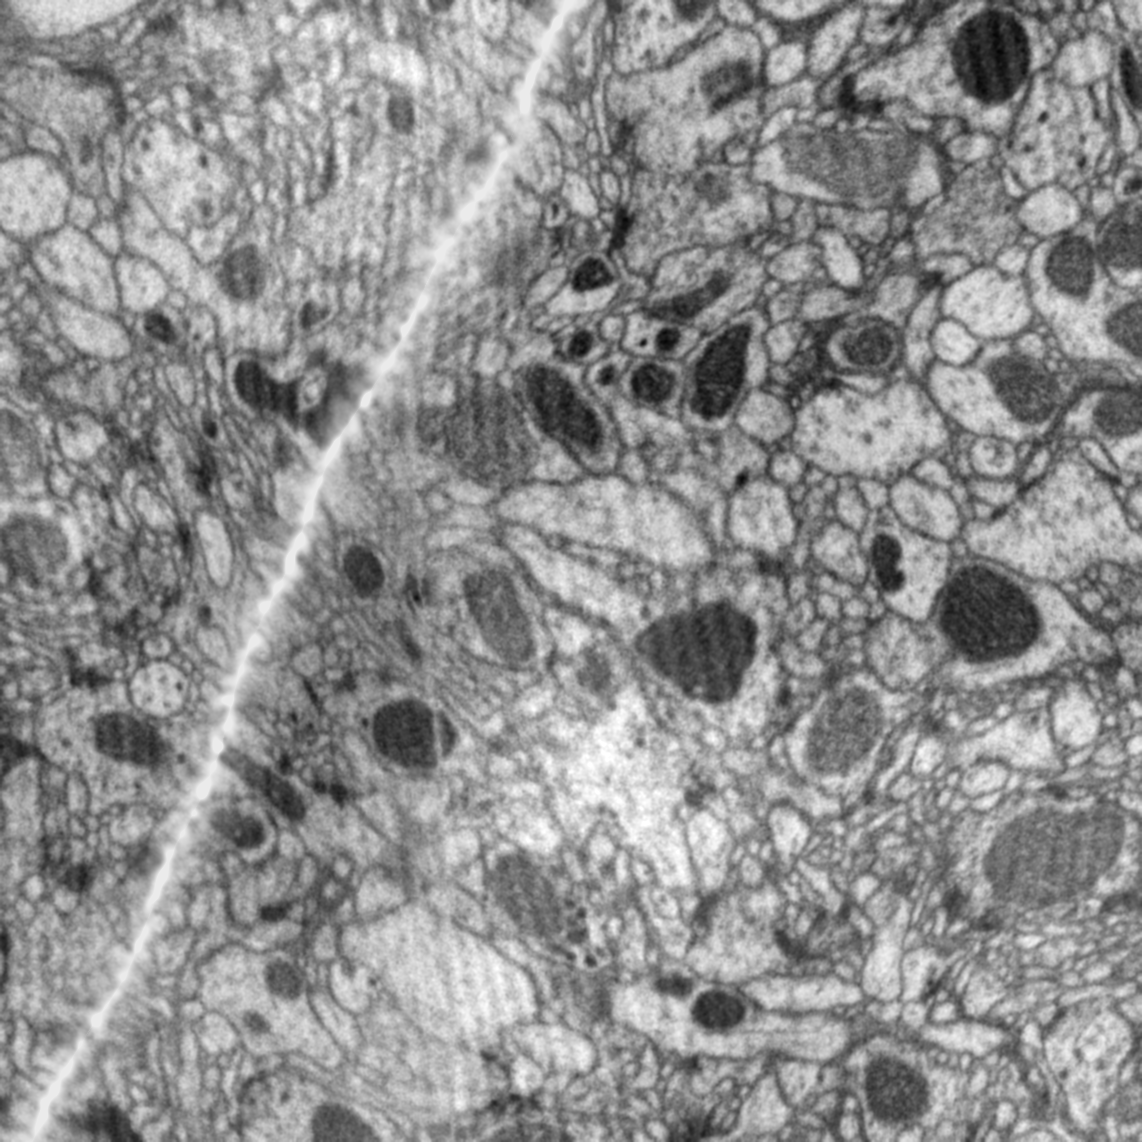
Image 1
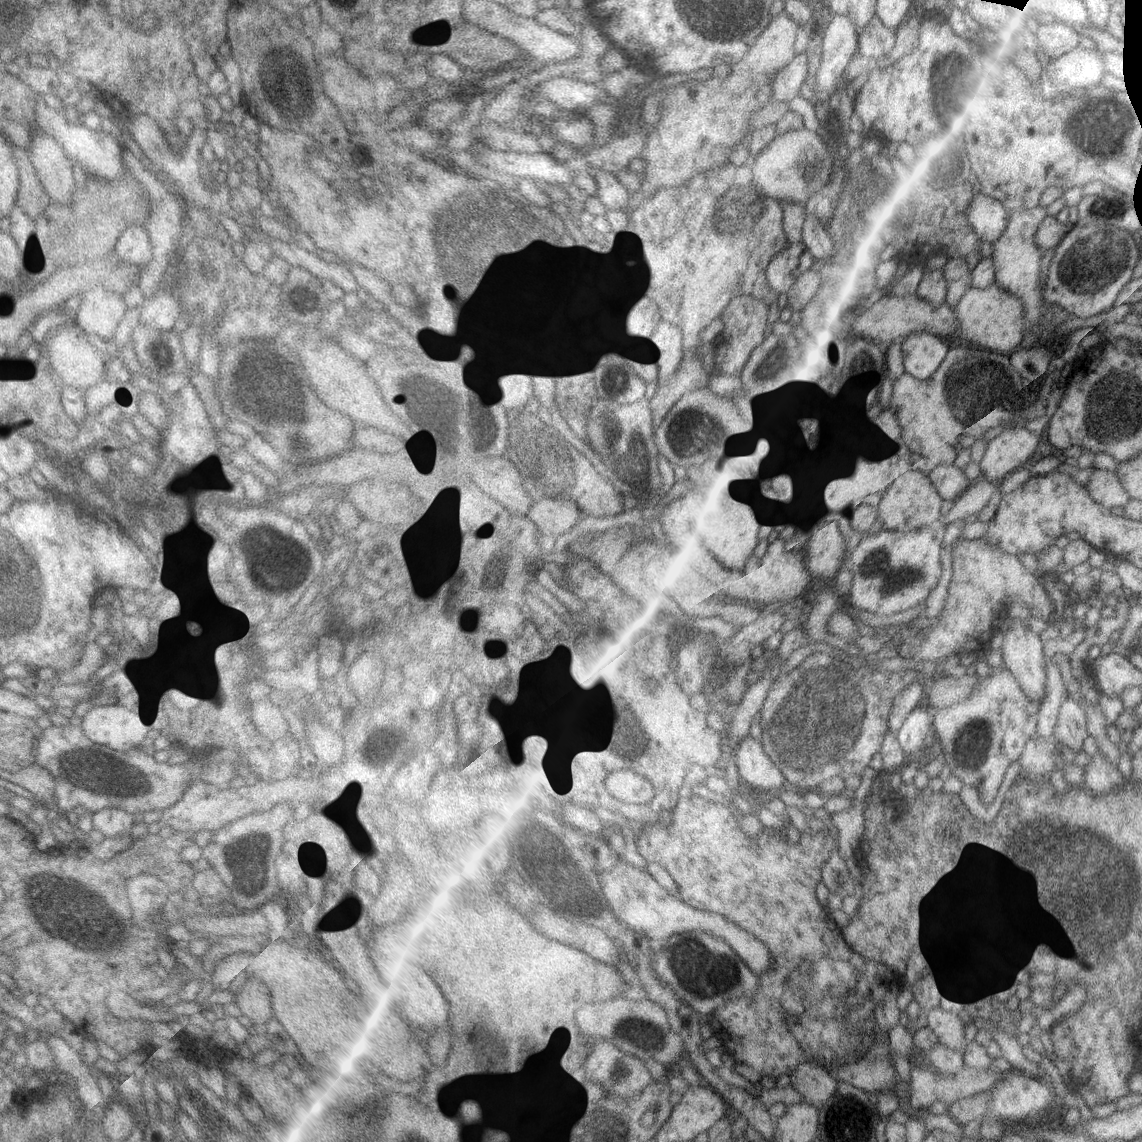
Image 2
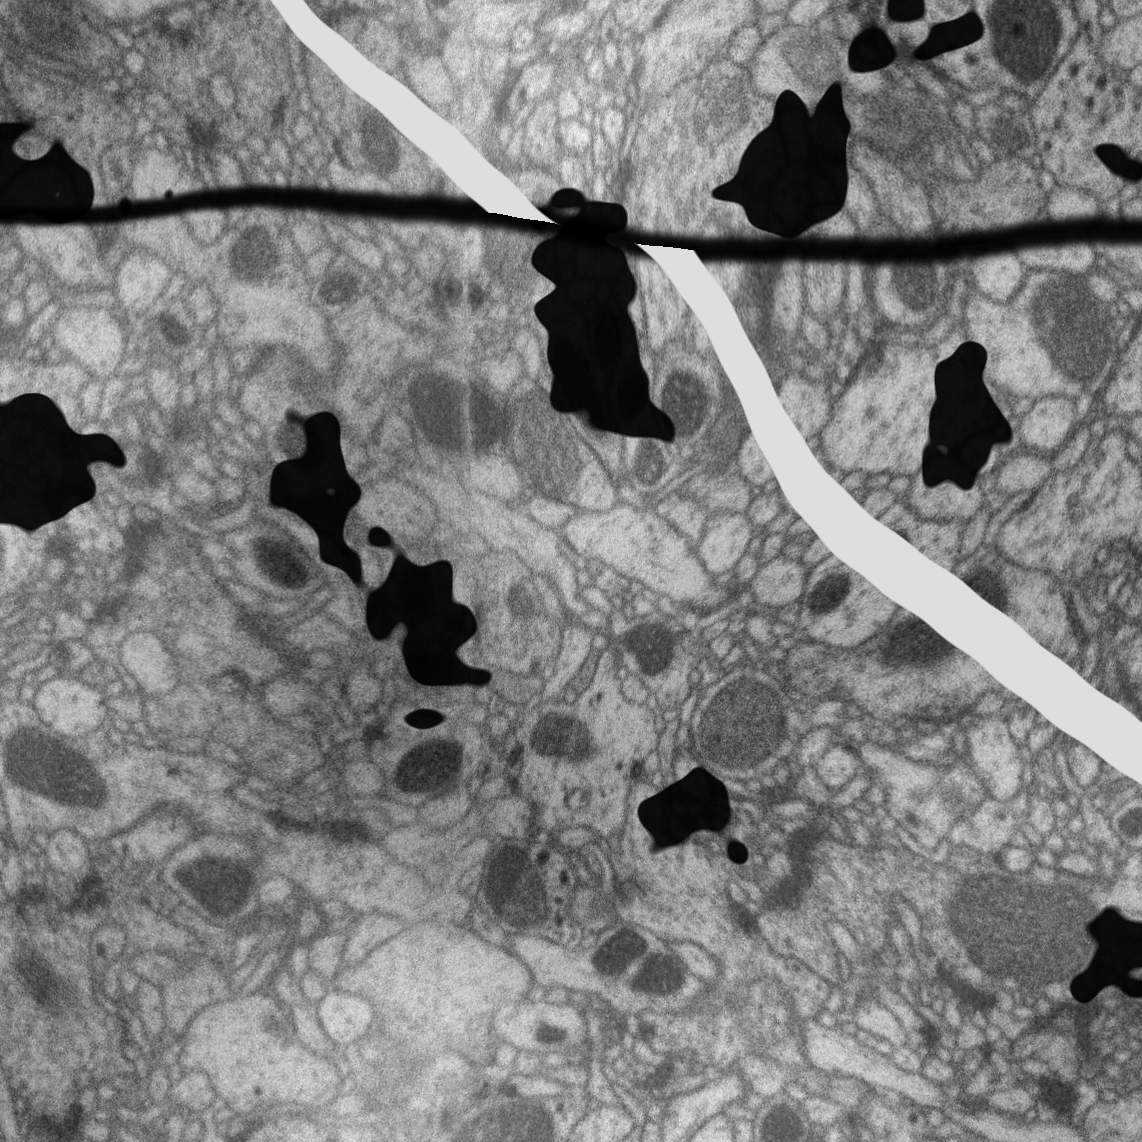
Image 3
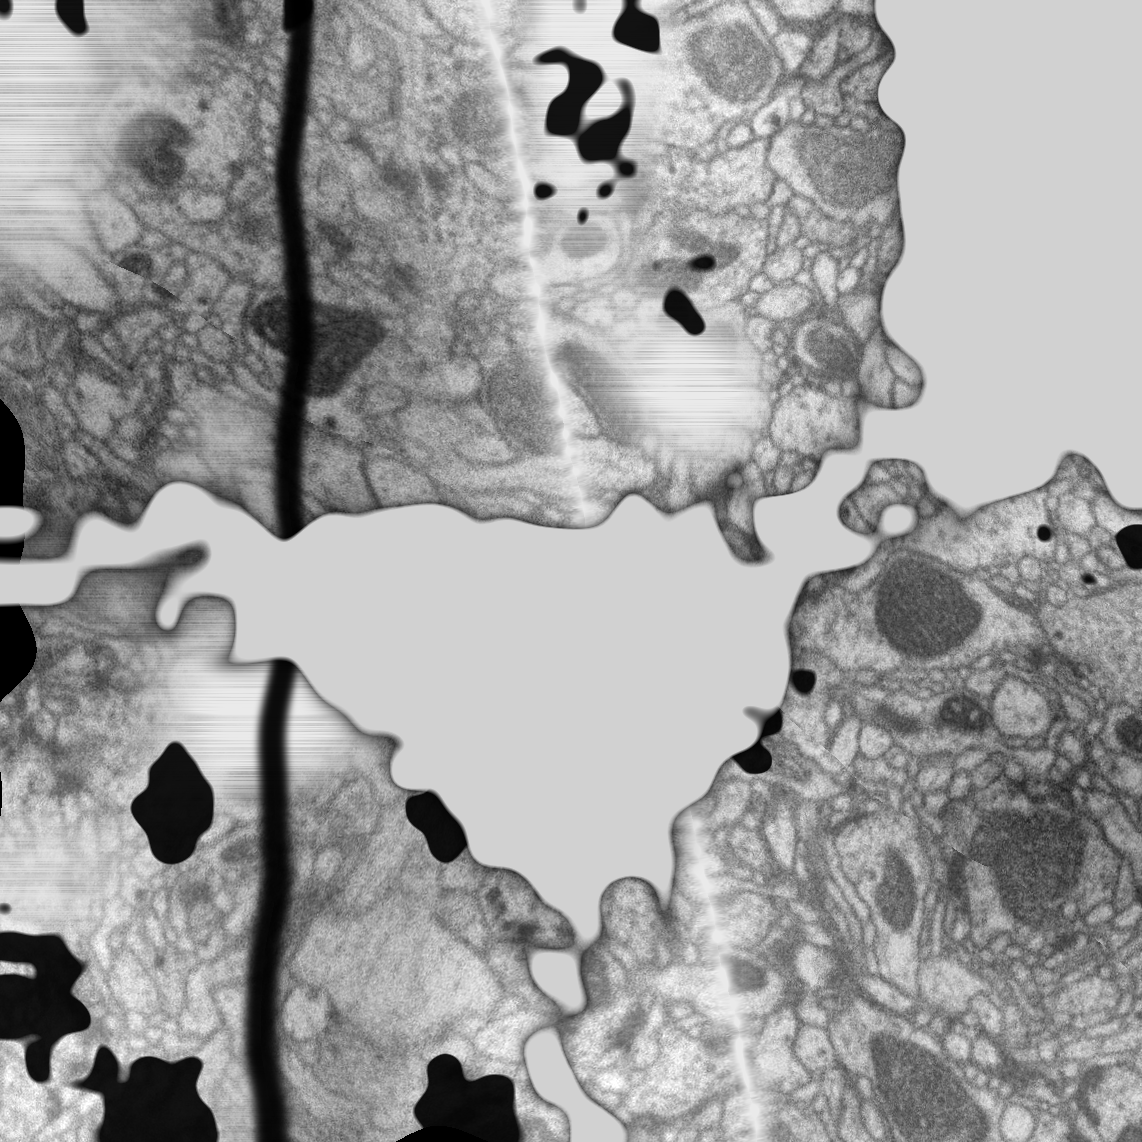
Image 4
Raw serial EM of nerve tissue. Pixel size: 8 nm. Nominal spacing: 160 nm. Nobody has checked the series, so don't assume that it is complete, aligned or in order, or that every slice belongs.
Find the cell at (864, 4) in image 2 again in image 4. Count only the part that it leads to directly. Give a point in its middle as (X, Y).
(828, 55)

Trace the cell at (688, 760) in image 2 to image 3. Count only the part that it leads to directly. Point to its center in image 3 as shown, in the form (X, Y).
(597, 739)

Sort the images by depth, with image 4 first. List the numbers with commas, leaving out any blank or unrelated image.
4, 1, 3, 2

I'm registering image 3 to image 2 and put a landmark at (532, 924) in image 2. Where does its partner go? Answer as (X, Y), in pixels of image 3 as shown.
(479, 940)

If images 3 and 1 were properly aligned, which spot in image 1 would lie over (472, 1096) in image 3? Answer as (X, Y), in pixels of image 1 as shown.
(494, 1112)

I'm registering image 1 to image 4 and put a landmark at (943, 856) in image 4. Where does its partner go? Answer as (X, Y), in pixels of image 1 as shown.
(943, 851)

